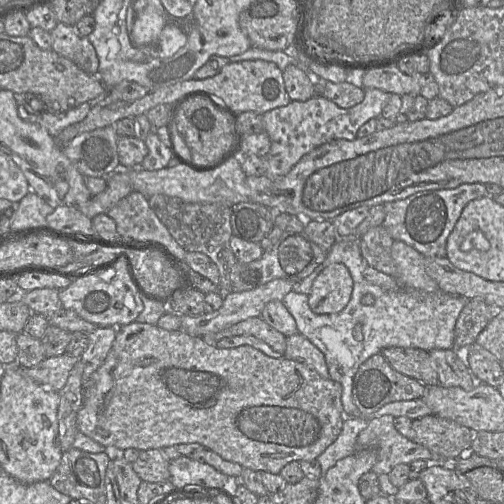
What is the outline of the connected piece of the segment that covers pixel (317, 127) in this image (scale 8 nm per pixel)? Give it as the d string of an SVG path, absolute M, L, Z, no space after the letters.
M365 89L361 103L340 108L324 96L313 96L305 102L291 101L288 105L263 114L264 131L271 140L269 152L263 156L265 175L276 179L286 175L293 166L316 147L336 139L354 140L357 131L368 120L381 116L390 94L380 89Z

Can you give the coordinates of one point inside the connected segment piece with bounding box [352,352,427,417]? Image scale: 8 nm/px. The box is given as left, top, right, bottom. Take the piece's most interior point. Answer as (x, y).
(376, 383)

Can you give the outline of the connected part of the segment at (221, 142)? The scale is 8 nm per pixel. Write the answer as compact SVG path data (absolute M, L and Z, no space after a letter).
M192 97L184 102L174 113L173 127L175 125L186 142L184 147L188 151L189 161L198 167L204 167L215 162L230 148L233 142L230 116L219 111L208 99L203 97Z

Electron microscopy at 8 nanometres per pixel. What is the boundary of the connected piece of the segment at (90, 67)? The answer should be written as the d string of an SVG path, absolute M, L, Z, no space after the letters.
M61 22L50 33L56 53L71 60L86 73L98 76L99 60L88 37L81 36L75 26Z

